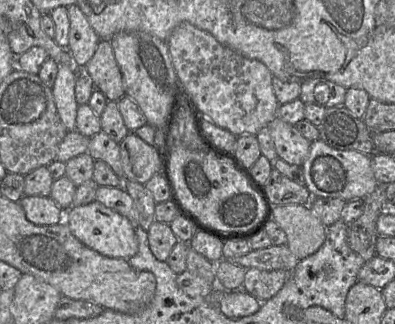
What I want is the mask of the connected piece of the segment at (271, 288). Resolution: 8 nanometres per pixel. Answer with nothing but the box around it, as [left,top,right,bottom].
[242,268,290,303]

